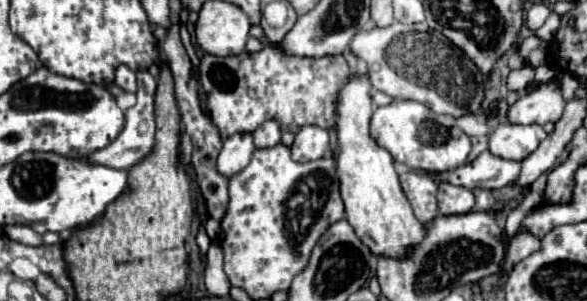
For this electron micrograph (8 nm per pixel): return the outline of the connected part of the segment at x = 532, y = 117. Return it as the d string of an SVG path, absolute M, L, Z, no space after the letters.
M557 81L541 83L533 93L521 95L507 113L507 121L515 125L545 125L545 123L557 123L563 115L565 101L559 93Z

